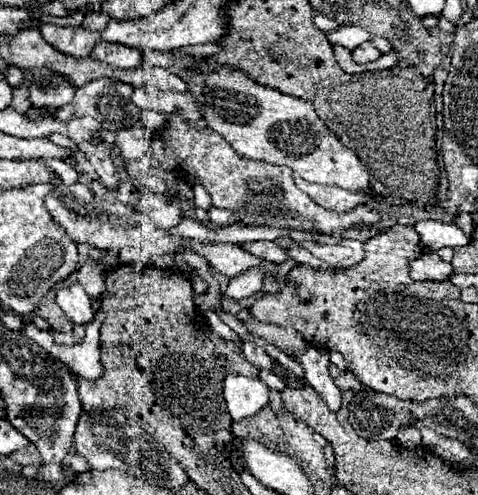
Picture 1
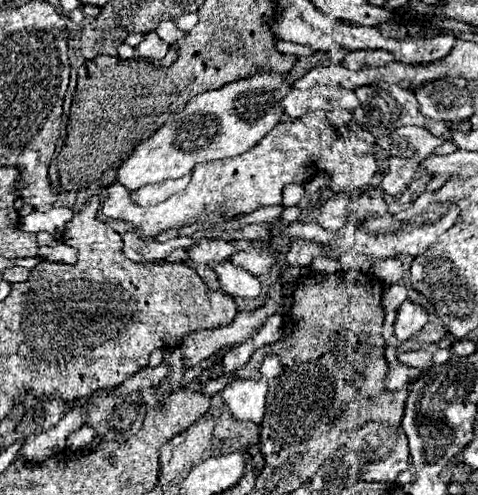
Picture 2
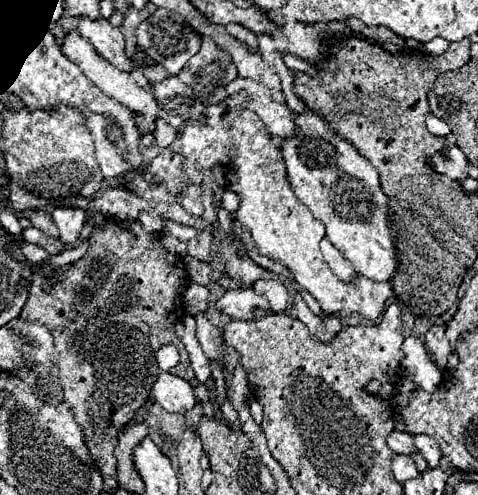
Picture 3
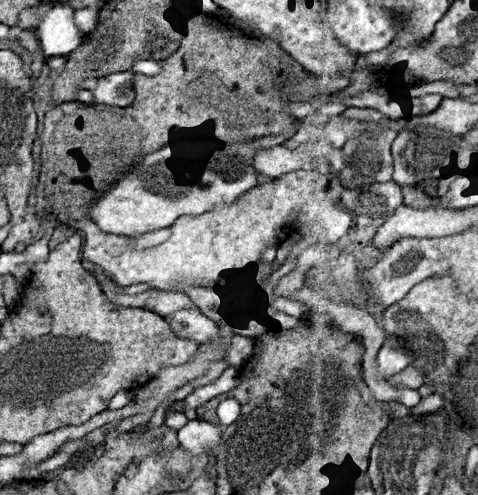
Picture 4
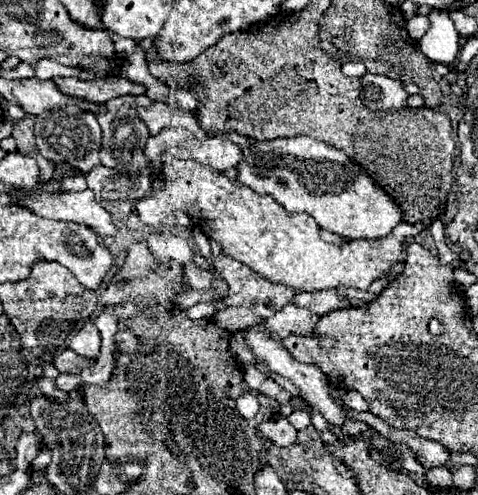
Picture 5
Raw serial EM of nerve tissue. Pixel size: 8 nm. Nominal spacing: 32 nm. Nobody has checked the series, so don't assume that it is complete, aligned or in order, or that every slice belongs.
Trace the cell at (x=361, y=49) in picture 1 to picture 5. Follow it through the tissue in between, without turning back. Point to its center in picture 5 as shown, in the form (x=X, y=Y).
(x=378, y=92)

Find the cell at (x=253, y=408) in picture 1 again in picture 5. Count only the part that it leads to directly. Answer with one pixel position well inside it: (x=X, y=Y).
(x=279, y=432)

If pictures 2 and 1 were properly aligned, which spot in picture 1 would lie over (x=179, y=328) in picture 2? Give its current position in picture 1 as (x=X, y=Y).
(x=310, y=326)

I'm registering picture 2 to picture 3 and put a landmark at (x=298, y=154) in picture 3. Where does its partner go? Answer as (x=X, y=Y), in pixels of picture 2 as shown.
(x=260, y=118)

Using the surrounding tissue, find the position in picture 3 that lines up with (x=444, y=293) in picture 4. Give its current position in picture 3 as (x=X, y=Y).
(x=63, y=130)

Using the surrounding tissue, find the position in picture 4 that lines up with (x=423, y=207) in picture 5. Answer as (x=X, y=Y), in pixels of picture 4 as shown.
(x=66, y=201)

